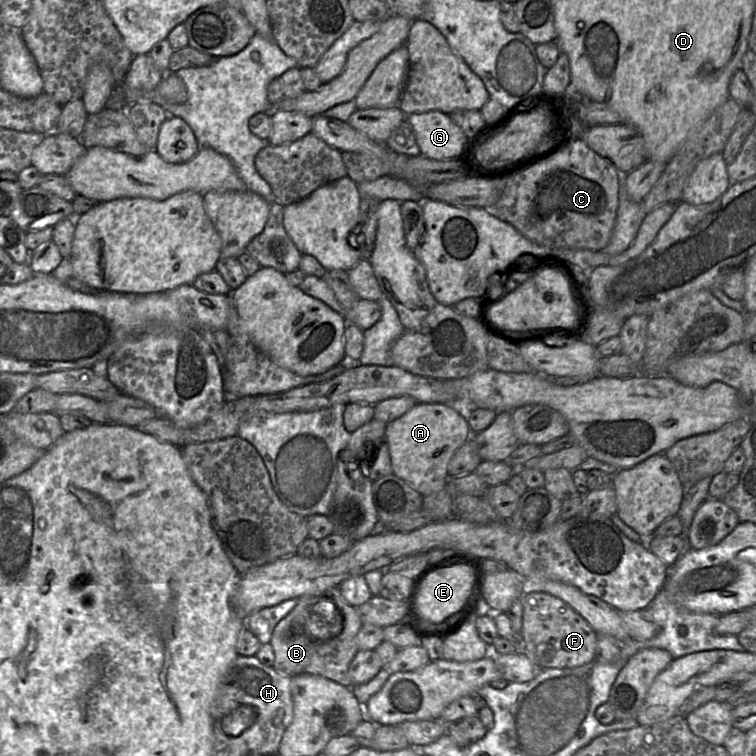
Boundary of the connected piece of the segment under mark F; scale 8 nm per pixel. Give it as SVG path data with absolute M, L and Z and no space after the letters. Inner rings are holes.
M544 592L522 596L524 652L541 669L574 668L597 659L598 634L562 599Z

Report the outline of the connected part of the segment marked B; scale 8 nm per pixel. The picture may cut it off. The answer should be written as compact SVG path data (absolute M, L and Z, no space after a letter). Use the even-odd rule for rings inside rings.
M339 587L330 588L319 596L301 597L292 611L280 620L273 630L269 642L273 647L275 655L272 667L280 674L289 677L302 674L316 675L346 687L353 687L355 685L352 684L349 678L349 665L358 652L356 637L362 626L363 623L356 612L356 607L347 603ZM320 599L331 600L338 607L343 617L343 629L341 633L335 638L326 641L311 638L305 630L306 620L311 608Z

